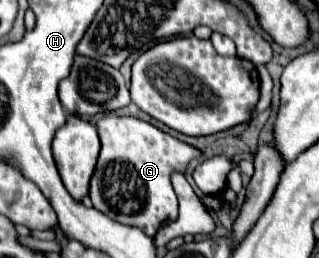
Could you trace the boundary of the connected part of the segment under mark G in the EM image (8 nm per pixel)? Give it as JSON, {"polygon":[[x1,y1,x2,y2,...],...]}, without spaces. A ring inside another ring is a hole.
{"polygon":[[104,116,96,122,96,126,98,126,102,150,100,150,98,164,96,164,96,170,90,180,88,194,90,194,92,206,120,224,136,226,144,234,156,236,158,228,162,228,164,224,170,224,178,218,178,196,170,184,172,170,186,170,186,166,192,158,202,156,200,150,180,142,178,138,174,138,174,136,162,132,160,128,148,124,140,118,134,118,134,116]]}

